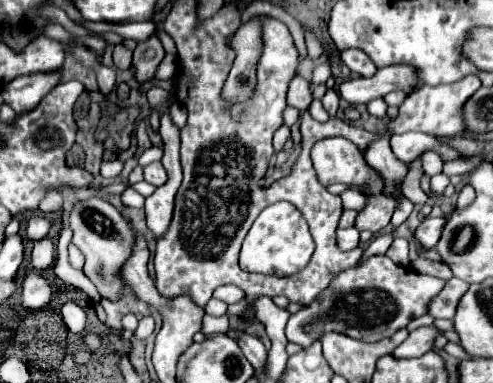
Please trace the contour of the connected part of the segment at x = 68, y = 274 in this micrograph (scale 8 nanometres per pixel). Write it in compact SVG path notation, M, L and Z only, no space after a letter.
M64 227L62 233L60 233L60 241L58 241L58 257L56 257L54 273L56 273L56 277L58 277L62 283L84 291L94 303L100 303L100 295L98 295L94 283L92 283L82 271L72 269L70 263L68 263L68 245L70 245L70 239L72 239L72 229Z

